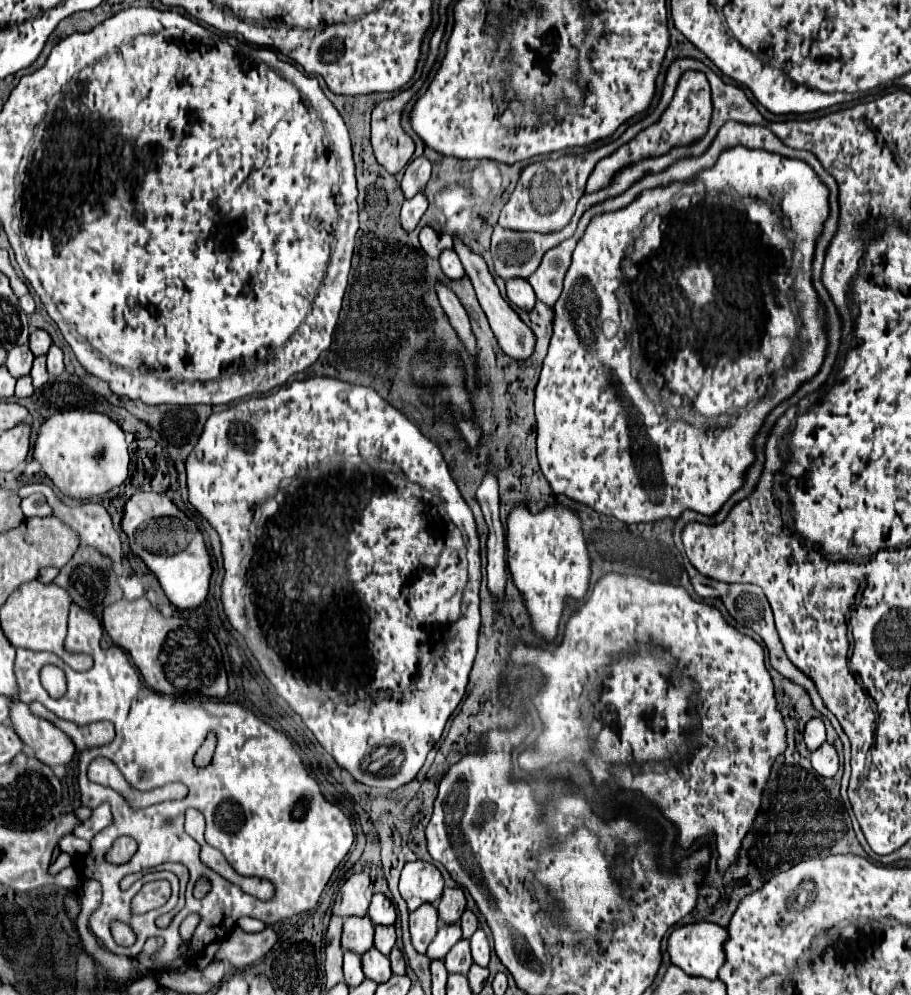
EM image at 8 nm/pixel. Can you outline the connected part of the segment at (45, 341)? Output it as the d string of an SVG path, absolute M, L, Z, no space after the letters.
M33 330L31 336L29 336L29 348L35 356L43 356L47 354L51 346L51 336L45 332L45 330Z

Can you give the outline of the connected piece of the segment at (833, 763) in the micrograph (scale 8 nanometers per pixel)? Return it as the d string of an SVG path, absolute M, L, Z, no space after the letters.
M825 742L819 750L815 750L811 754L811 764L813 764L813 768L815 768L817 774L831 778L839 770L839 756L837 756L835 748Z

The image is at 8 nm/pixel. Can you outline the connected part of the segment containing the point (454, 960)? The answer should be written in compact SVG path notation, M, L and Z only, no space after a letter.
M459 940L455 944L455 948L451 948L451 952L445 956L445 968L449 974L467 974L473 960L471 960L471 950L469 950L469 942L467 940Z

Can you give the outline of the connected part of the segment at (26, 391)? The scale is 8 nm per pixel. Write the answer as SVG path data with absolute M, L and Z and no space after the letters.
M23 376L17 380L17 390L15 396L17 398L29 398L33 394L33 384L31 384L31 376Z

